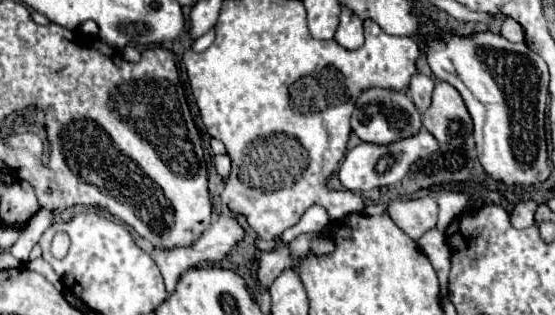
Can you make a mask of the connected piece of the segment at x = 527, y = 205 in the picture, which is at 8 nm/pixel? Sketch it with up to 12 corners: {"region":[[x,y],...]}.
{"region":[[519,201],[513,209],[511,221],[525,229],[533,225],[537,201]]}

